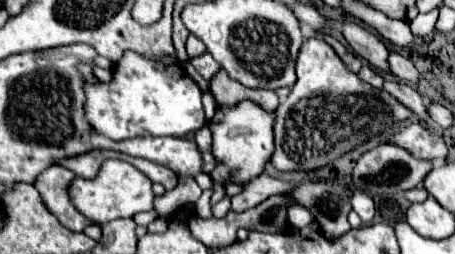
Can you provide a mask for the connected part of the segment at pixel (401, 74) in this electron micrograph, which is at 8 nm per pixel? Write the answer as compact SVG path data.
M390 53L390 67L392 67L392 73L400 79L400 81L406 81L408 85L414 85L414 83L420 83L420 75L416 71L416 67L412 65L410 59L398 55L398 53Z

